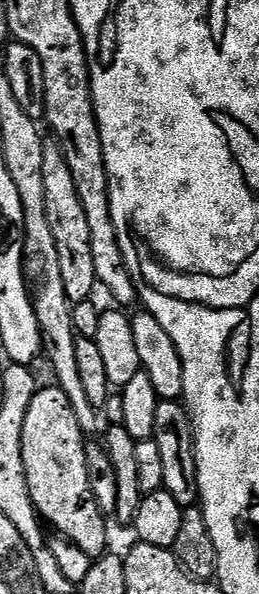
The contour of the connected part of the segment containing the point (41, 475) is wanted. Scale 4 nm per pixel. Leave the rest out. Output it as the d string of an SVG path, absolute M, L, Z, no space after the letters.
M57 384L39 388L24 417L22 455L24 471L27 473L28 491L38 516L49 528L54 528L54 533L59 538L66 538L71 544L86 553L90 559L97 559L107 552L106 546L106 521L94 498L94 492L90 486L88 475L88 463L86 462L87 438L82 432L80 423L72 411L72 403L68 395L59 389Z

